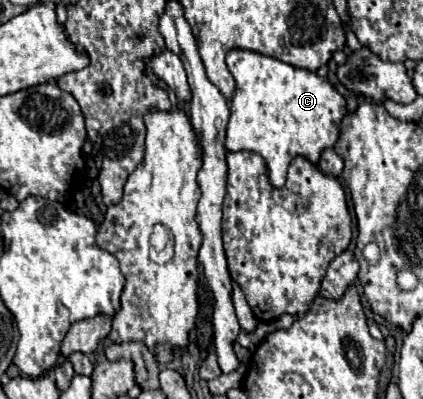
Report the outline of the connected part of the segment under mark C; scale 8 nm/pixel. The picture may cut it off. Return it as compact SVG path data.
M248 49L228 51L226 65L236 79L236 93L230 101L232 115L228 121L226 149L262 155L274 187L284 185L288 165L296 155L318 163L322 151L336 143L340 119L346 113L346 99L328 79Z

